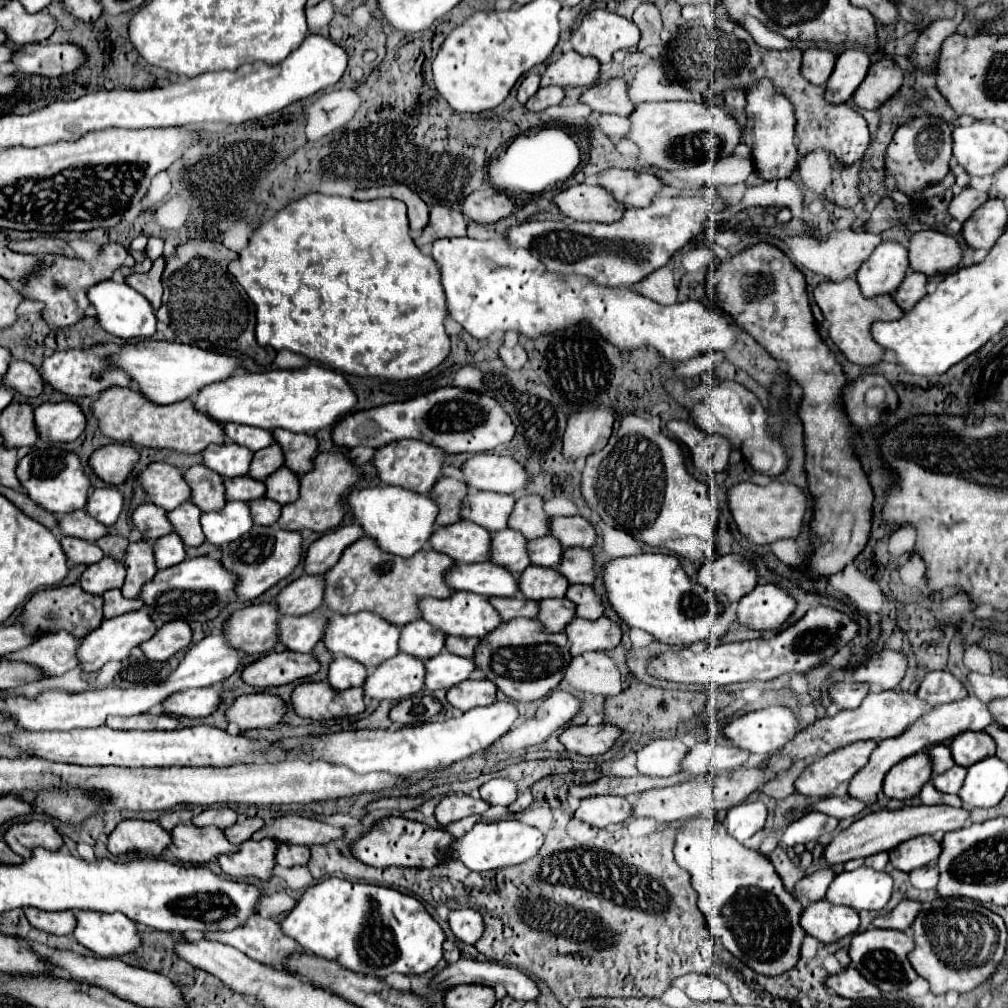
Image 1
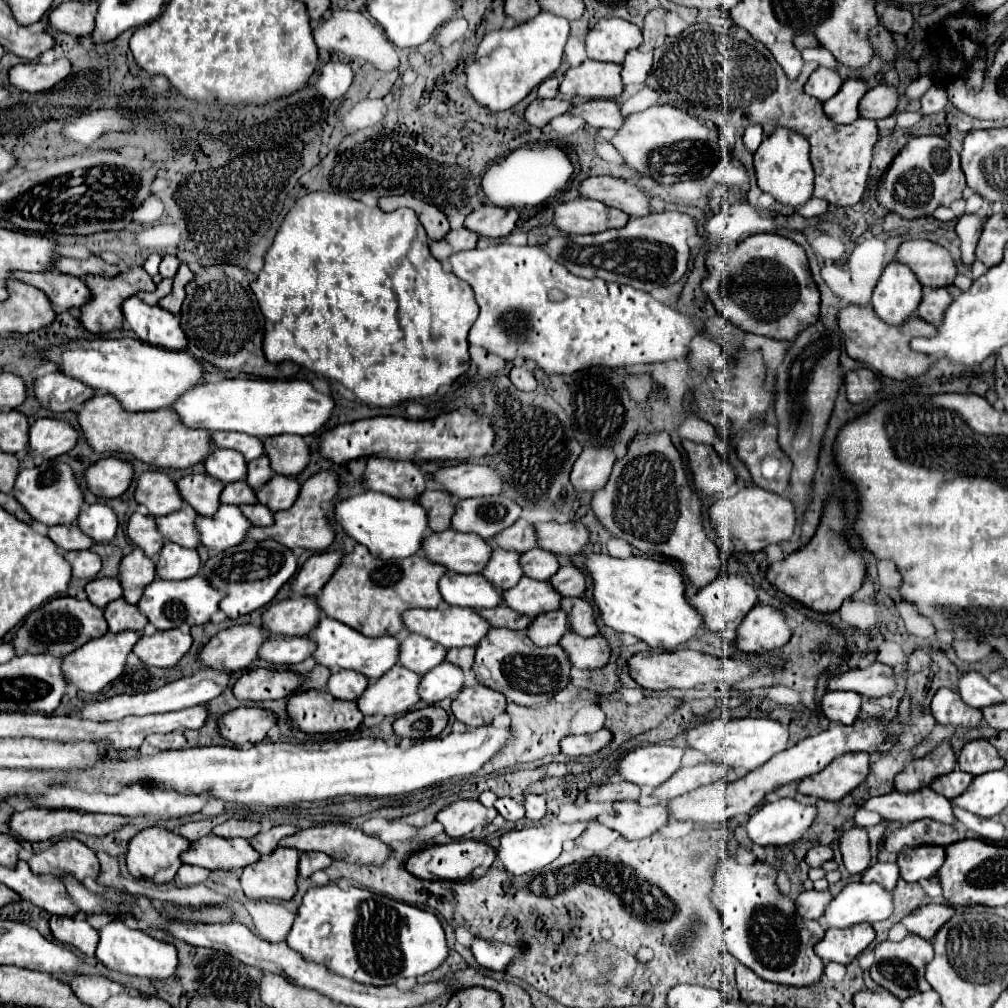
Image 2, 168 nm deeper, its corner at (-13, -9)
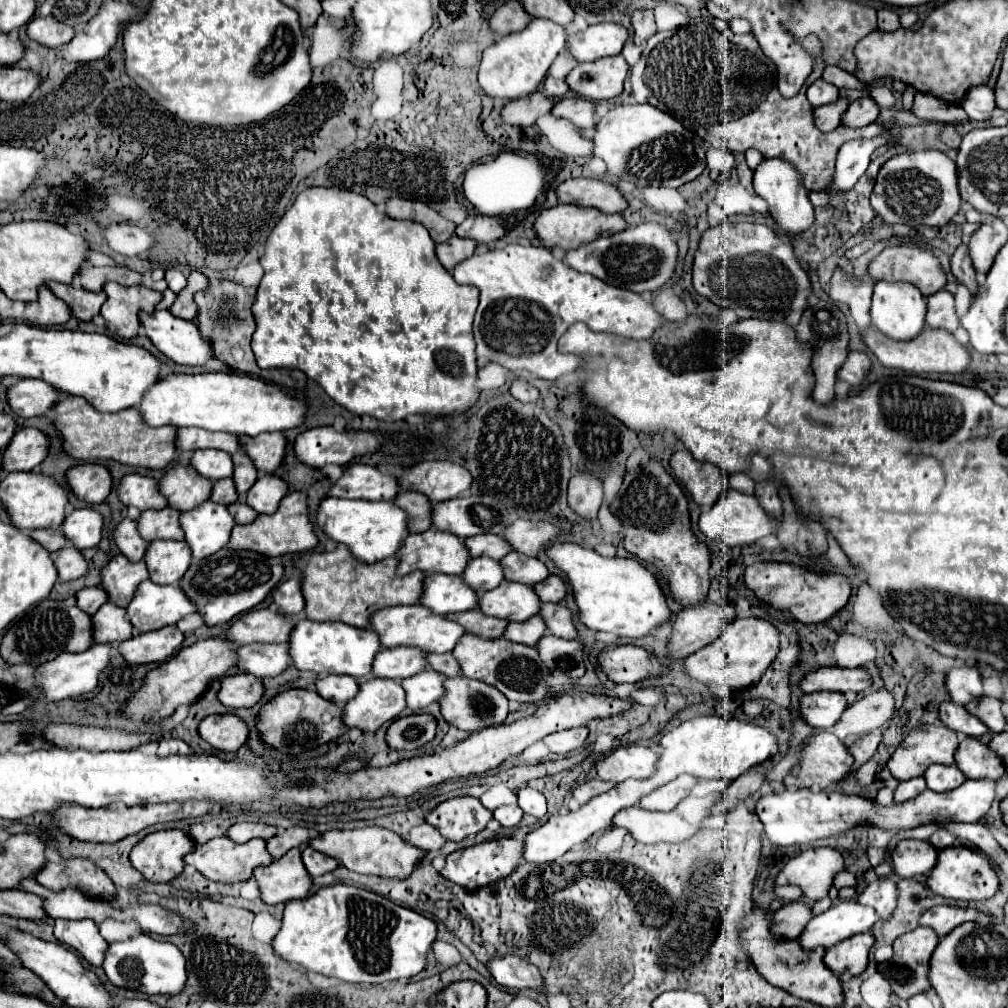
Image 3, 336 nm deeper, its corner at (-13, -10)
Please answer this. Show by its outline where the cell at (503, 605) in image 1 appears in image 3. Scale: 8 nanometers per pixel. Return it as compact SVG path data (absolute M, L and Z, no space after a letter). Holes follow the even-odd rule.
M477 609L471 611L463 611L463 613L455 613L455 615L447 615L447 619L459 623L465 633L471 635L479 635L483 639L497 639L503 635L507 621L505 619L497 619L497 617L487 617Z

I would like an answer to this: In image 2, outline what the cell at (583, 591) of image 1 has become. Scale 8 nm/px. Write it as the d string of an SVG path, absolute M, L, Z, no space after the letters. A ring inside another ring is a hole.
M563 598L561 608L567 612L573 632L581 636L595 636L599 632L595 622L595 610L585 598Z

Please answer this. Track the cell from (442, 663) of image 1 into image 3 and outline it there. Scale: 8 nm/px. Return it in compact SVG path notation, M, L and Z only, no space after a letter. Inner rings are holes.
M421 671L419 675L403 679L401 687L407 695L407 707L411 711L417 711L433 701L439 701L443 697L443 681L445 677L437 671Z

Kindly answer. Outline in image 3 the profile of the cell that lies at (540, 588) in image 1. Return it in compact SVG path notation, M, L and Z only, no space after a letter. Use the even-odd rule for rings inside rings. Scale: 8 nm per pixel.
M503 581L499 587L485 591L479 597L477 609L485 615L493 615L507 621L525 621L539 613L539 597L523 583Z

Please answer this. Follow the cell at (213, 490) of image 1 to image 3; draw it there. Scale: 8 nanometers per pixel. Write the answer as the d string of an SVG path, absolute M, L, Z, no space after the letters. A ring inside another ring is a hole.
M175 465L159 479L159 491L167 499L167 505L177 511L191 511L199 503L209 499L211 481L199 475L191 465Z

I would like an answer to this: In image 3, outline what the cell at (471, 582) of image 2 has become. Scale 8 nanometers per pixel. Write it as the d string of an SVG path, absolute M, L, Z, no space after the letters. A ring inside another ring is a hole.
M427 573L419 605L439 613L461 613L477 605L477 593L469 589L461 577L445 573Z

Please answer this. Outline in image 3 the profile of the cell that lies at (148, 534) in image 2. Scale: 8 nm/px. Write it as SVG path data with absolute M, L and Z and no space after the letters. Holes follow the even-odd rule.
M123 519L115 533L113 533L113 541L117 545L117 549L129 559L129 561L141 561L147 549L147 543L139 537L137 533L137 523L131 519Z

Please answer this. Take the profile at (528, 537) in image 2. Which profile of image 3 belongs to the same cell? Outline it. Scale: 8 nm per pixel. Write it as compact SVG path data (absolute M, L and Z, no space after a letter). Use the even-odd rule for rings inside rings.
M489 533L475 535L475 537L467 537L463 543L469 549L469 555L473 555L473 557L485 555L485 557L491 557L495 561L503 559L511 551L511 547L507 547L509 543L503 537L489 535Z

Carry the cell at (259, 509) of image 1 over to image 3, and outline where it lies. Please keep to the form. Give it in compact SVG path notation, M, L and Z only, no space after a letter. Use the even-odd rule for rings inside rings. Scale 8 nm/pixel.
M231 503L231 505L227 505L227 511L235 519L235 523L241 523L241 525L251 523L251 519L257 517L257 513L251 511L251 507L245 505L245 503Z

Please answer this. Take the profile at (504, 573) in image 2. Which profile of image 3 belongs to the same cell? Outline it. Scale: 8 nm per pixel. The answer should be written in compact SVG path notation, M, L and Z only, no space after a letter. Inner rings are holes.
M477 557L467 563L465 571L459 577L465 579L465 583L479 593L497 587L503 581L503 571L497 561L487 557Z

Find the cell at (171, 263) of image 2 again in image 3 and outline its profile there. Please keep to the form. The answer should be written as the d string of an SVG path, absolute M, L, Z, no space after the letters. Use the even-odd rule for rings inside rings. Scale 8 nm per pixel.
M171 267L171 269L165 271L165 281L167 281L167 285L169 285L169 289L173 293L179 293L187 285L187 277L183 275L183 271L179 271L175 267Z

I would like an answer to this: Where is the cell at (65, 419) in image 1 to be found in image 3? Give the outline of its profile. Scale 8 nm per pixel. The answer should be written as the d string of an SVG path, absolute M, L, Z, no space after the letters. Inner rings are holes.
M19 429L11 443L3 449L3 471L31 471L37 467L49 449L49 437L37 429Z

